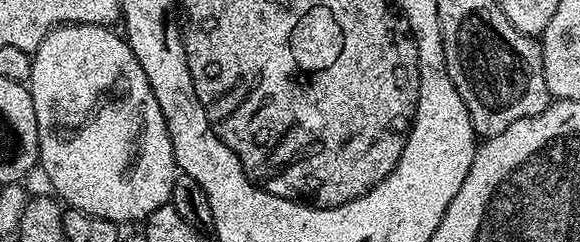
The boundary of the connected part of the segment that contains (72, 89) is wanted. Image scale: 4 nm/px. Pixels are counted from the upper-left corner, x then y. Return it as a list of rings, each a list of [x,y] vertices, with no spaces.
[[[63,24],[53,27],[43,38],[43,42],[39,42],[36,52],[32,53],[33,65],[27,87],[31,94],[31,102],[35,106],[39,168],[40,171],[45,171],[50,186],[54,188],[52,191],[70,208],[78,208],[87,214],[113,220],[118,226],[125,226],[128,220],[144,221],[146,216],[159,210],[159,206],[170,203],[173,183],[179,175],[179,169],[167,122],[163,118],[163,110],[159,110],[159,102],[151,90],[151,82],[147,82],[147,74],[143,74],[143,66],[139,66],[139,58],[135,58],[128,39],[121,34],[116,36],[113,31],[112,27],[103,24]]]

